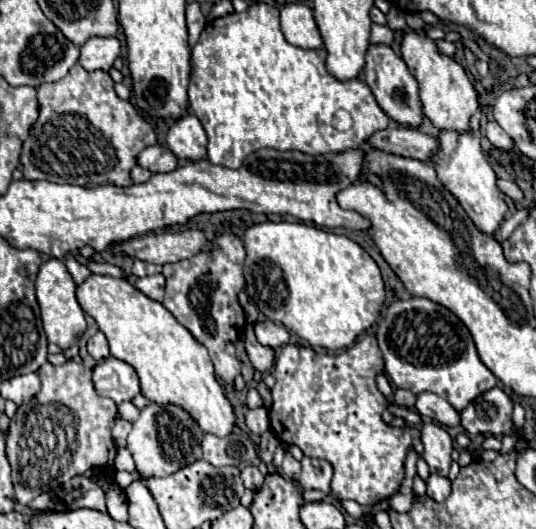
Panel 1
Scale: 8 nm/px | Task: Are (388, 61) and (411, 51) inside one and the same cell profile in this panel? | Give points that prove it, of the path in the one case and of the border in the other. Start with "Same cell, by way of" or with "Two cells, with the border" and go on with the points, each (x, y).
Two cells, with the border (401, 56), (412, 76), (418, 81), (418, 96), (420, 97), (420, 104), (425, 117)

